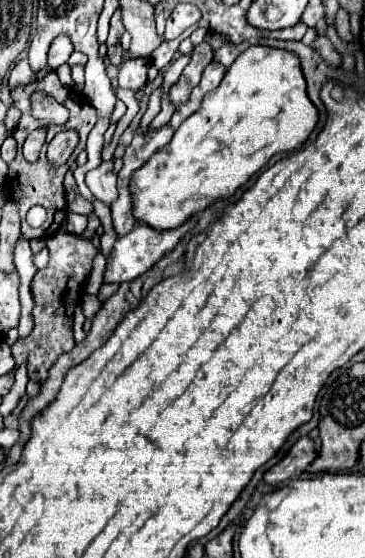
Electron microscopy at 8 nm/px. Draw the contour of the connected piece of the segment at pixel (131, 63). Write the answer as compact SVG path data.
M132 58L122 62L120 74L118 74L118 86L128 90L142 90L146 84L148 74L148 60L144 58Z

